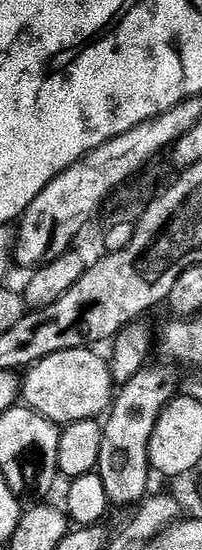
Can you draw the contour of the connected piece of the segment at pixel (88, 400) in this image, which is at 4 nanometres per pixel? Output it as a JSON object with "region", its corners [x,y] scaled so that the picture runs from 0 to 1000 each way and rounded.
{"region":[[[446,633],[297,636],[149,664],[99,691],[104,733],[292,775],[500,758],[554,727],[554,696],[530,656],[465,640]]]}

